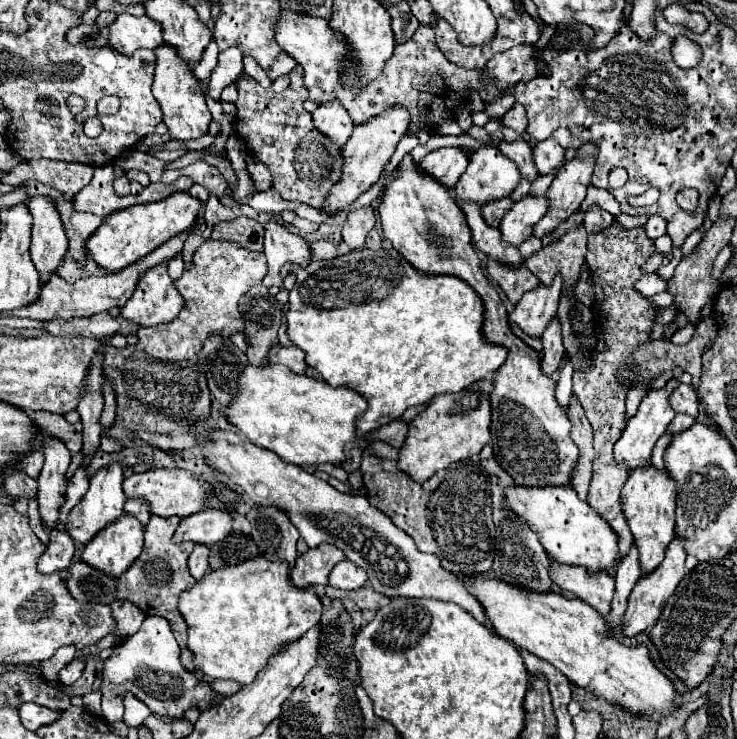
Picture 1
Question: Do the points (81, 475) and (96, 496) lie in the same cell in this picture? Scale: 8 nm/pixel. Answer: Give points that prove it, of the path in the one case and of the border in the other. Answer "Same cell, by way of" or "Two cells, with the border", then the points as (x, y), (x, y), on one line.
Two cells, with the border (65, 531), (69, 513), (72, 511), (72, 508), (76, 507), (76, 504), (80, 503), (80, 500), (88, 491), (89, 477)

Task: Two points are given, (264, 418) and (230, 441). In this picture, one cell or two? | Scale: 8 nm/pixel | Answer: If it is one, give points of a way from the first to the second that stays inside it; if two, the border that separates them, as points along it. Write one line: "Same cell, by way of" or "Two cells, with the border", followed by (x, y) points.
Two cells, with the border (237, 430), (248, 438), (252, 444), (275, 452), (284, 462), (301, 465)

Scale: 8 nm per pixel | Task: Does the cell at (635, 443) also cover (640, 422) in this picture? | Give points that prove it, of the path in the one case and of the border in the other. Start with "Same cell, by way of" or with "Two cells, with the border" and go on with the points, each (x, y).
Same cell, by way of (642, 434)

